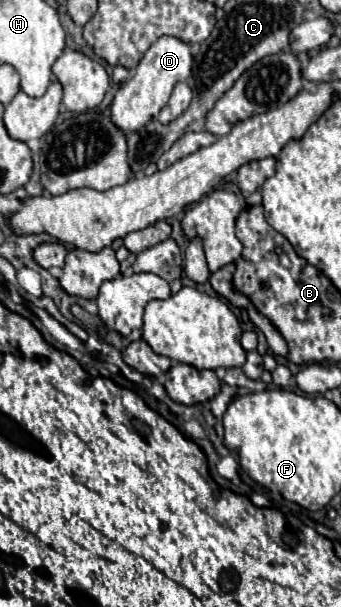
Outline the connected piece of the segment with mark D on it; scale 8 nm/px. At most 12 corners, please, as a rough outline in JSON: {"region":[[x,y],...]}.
{"region":[[161,36],[111,102],[141,130],[191,76],[191,44]]}

